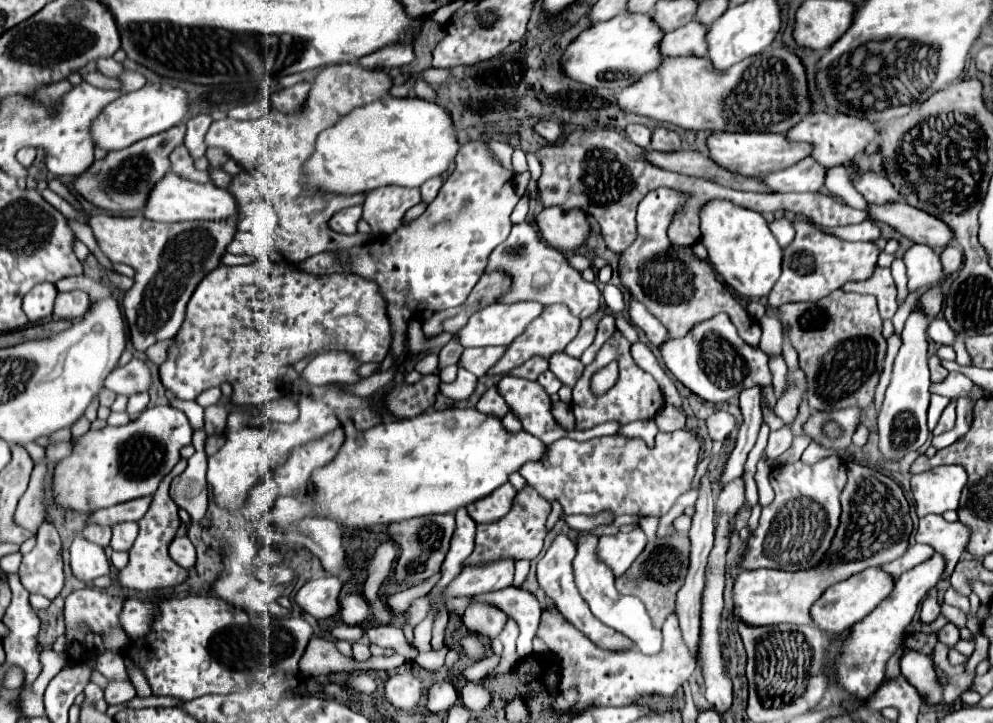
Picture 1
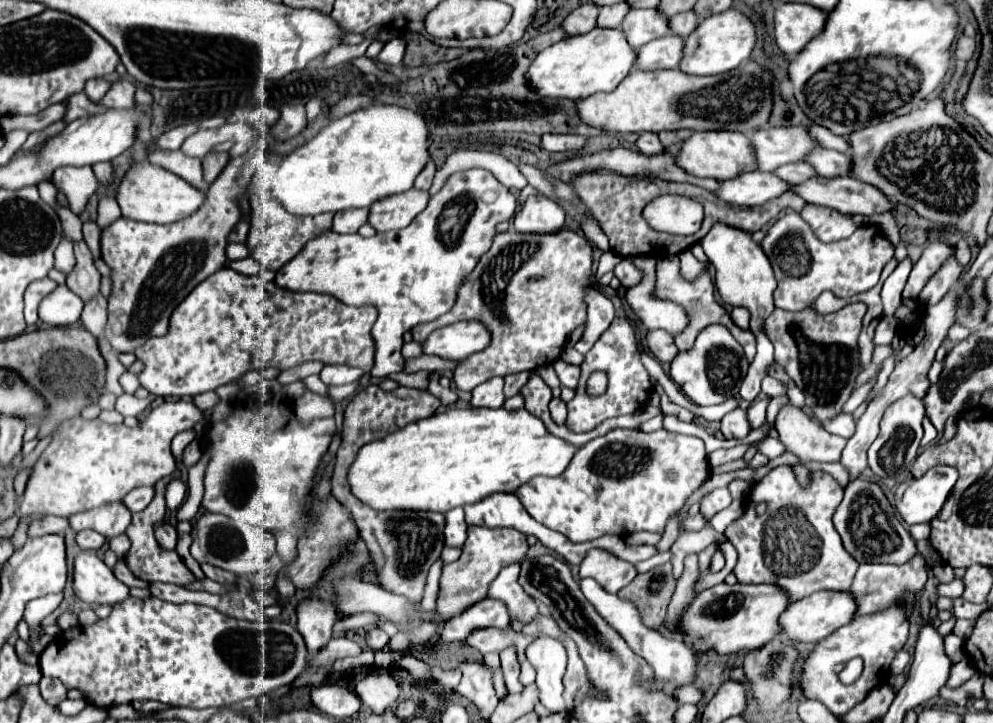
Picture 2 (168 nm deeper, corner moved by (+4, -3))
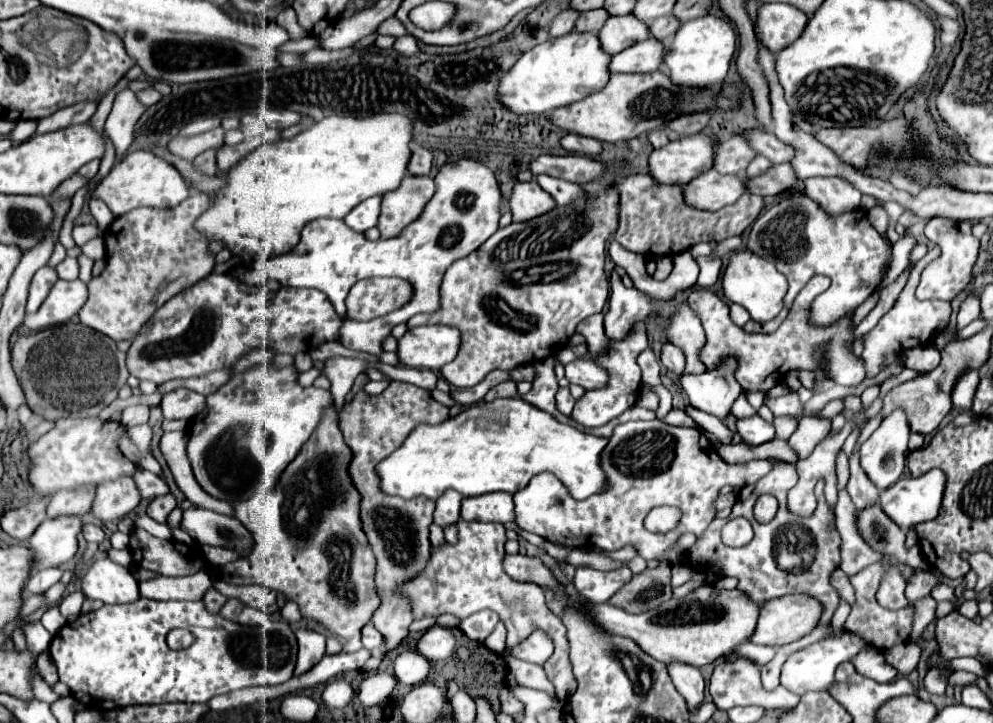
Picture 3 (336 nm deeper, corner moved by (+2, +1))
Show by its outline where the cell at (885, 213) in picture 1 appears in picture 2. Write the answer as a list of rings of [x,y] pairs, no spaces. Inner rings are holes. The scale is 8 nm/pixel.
[[[811,177],[799,185],[791,185],[791,193],[803,197],[807,203],[827,205],[835,211],[873,215],[891,209],[889,199],[873,185],[855,181],[851,177]]]

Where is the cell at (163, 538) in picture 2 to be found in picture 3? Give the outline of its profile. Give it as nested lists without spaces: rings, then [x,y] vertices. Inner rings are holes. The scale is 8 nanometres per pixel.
[[[167,493],[167,495],[157,497],[157,499],[153,499],[153,501],[149,503],[147,515],[149,515],[151,519],[155,519],[157,523],[167,523],[167,517],[169,517],[169,513],[175,509],[175,505],[177,505],[177,503],[175,503],[173,495]]]

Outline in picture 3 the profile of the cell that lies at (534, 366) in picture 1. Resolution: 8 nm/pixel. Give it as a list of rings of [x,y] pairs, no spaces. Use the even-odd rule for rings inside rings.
[[[503,381],[499,385],[495,385],[493,389],[489,389],[489,393],[485,395],[485,401],[493,401],[497,397],[513,397],[517,395],[517,383],[515,381]]]

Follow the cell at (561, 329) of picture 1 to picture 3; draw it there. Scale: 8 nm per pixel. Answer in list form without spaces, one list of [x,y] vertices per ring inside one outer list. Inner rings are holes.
[[[613,187],[599,189],[587,201],[557,207],[541,217],[523,223],[511,223],[497,229],[475,253],[455,261],[441,285],[441,309],[437,313],[421,313],[407,321],[407,327],[419,325],[453,325],[463,333],[457,357],[443,366],[443,377],[461,389],[481,383],[495,369],[515,369],[519,365],[537,363],[559,353],[579,321],[593,313],[601,313],[609,299],[609,279],[603,271],[605,247],[609,235],[617,229],[617,191]]]

